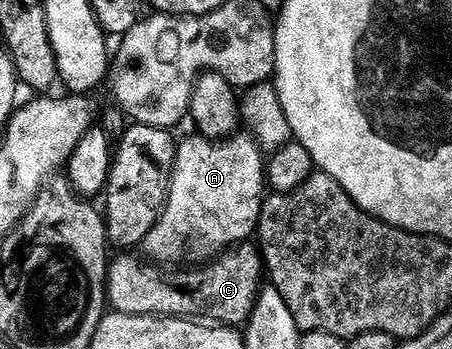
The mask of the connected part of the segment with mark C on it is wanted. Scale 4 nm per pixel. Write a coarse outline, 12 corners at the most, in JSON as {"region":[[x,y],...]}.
{"region":[[258,245],[190,272],[121,254],[107,304],[140,316],[248,321],[263,291]]}

